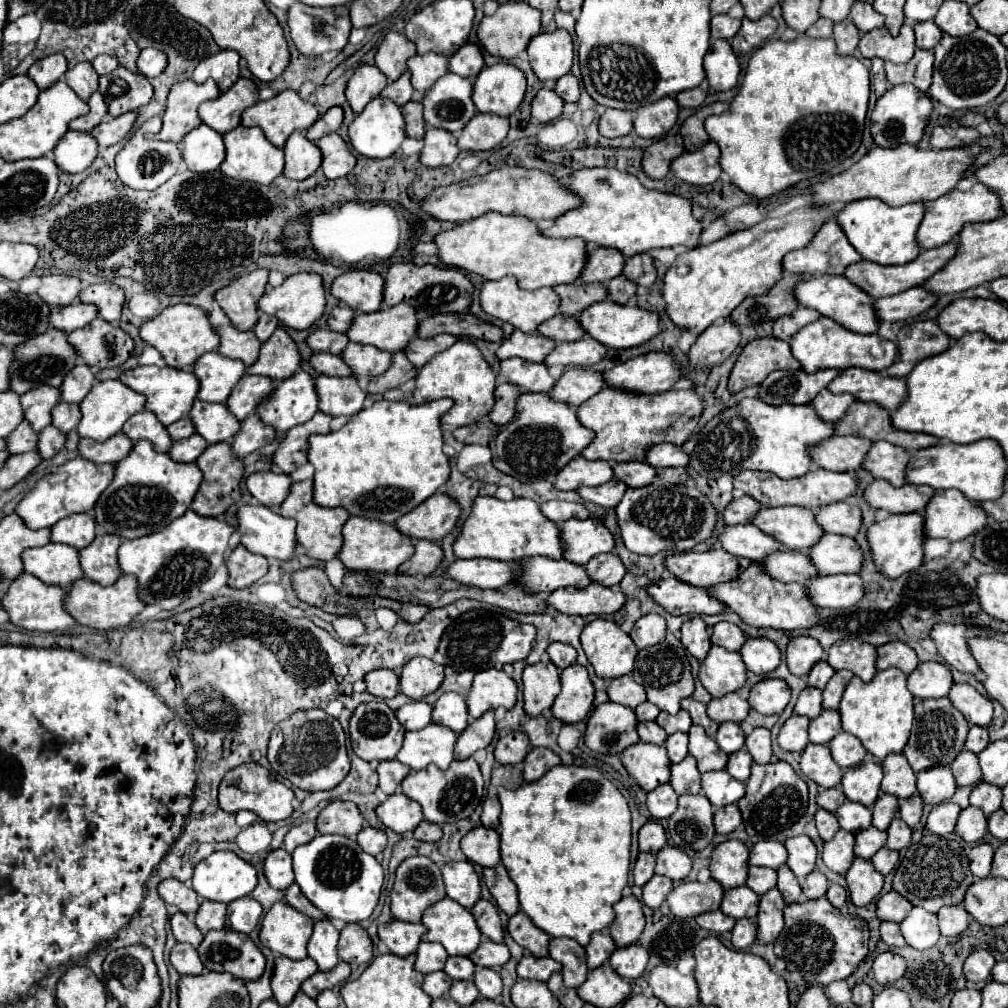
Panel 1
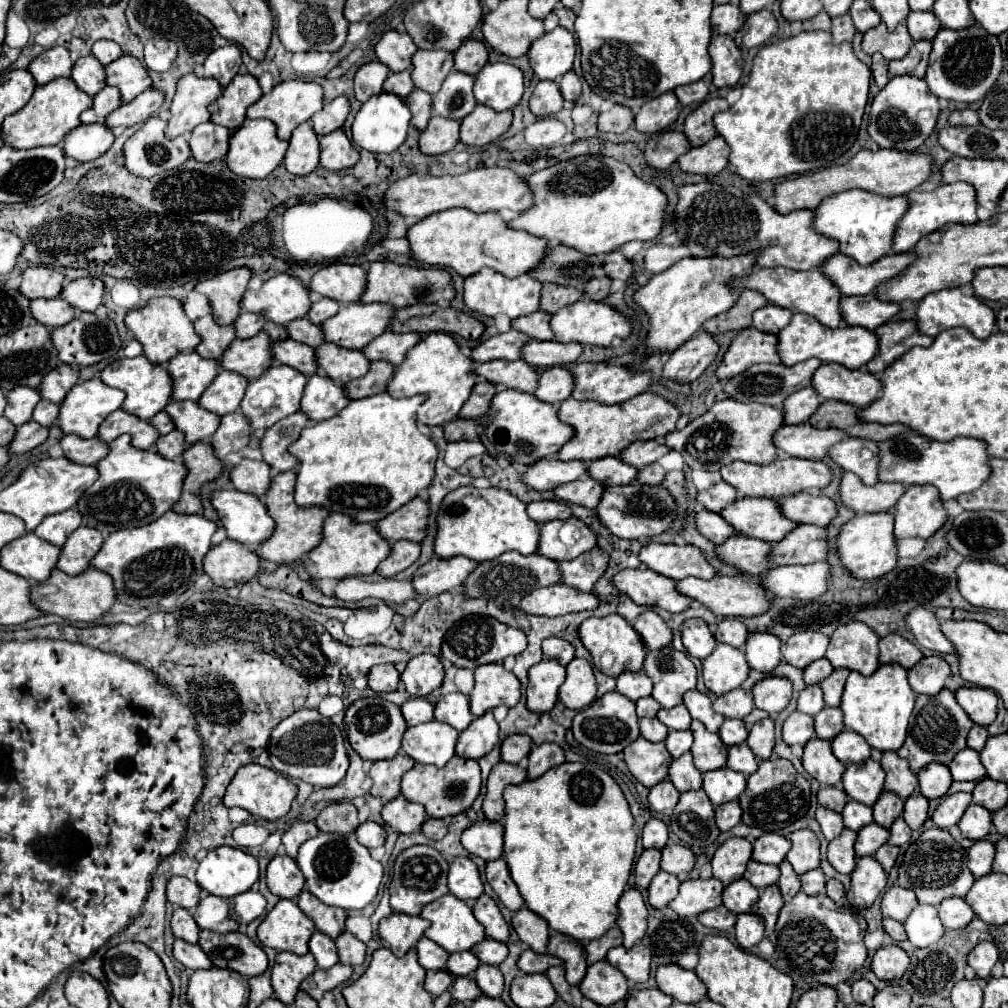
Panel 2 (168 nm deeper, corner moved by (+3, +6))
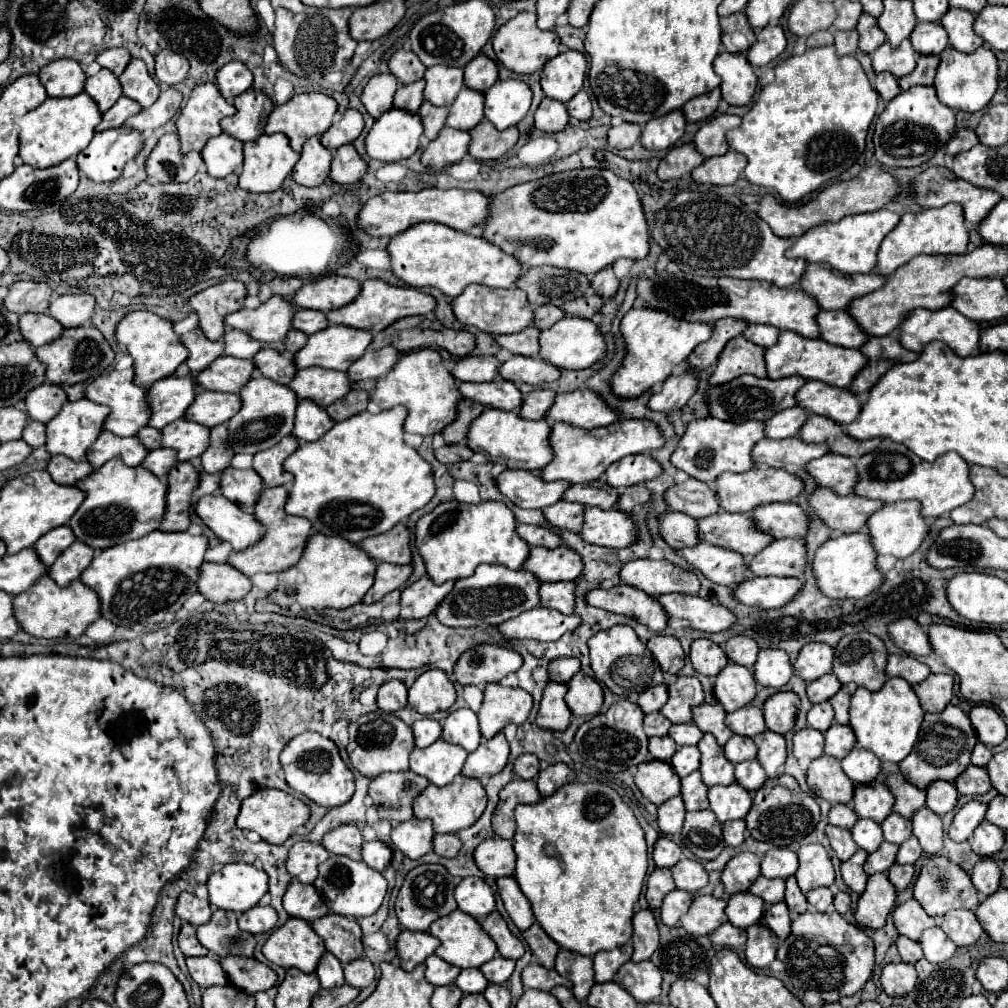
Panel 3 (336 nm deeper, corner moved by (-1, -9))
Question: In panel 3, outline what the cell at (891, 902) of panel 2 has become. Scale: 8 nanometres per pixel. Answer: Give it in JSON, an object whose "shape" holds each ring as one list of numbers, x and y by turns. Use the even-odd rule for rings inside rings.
{"shape":[[909,899,895,907,893,923,895,923,899,935,905,935,905,937,917,941,925,929,935,925,935,919,929,917,915,899]]}

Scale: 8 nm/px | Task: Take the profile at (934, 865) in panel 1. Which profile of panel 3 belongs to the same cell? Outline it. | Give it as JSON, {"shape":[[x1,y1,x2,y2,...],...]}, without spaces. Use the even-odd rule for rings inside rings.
{"shape":[[939,855,929,857,927,863,921,867,921,873,913,883,913,899,917,899,919,905,931,917,941,917,951,909,975,909,977,903,979,903,977,891,975,891,973,883,971,883,967,871,961,869,951,859,939,857]]}

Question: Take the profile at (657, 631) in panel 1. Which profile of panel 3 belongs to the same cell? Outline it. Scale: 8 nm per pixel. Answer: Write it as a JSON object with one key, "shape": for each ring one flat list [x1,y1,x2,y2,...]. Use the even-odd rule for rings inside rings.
{"shape":[[653,635,647,641,647,649,659,661,663,673,679,673,685,663,685,653,681,643,673,635]]}

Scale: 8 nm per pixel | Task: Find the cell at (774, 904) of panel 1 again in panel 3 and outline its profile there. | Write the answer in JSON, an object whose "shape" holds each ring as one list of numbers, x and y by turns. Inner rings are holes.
{"shape":[[781,901,781,903,775,903,775,905,769,905,767,911,765,911,765,917,763,917,763,923,779,937,779,941,785,941,787,935,789,935,789,909,787,909,787,903]]}

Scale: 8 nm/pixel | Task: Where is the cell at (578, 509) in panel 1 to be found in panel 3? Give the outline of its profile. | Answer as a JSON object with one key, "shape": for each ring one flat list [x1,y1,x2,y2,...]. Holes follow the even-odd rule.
{"shape":[[519,525,517,527,519,537,523,537,531,547,549,547,555,549,561,545,561,537,551,527,541,525]]}

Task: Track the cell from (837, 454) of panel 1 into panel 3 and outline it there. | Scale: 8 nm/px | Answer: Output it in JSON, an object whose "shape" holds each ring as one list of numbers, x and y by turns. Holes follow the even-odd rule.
{"shape":[[789,437,789,439,761,439,757,445,755,445,755,465,757,467,765,467,765,463,769,467,775,467,775,469,783,469,787,465,797,465,797,467,805,467,811,459,819,459,821,455,827,455,829,453,829,447,825,443,805,443,803,439,799,437]]}

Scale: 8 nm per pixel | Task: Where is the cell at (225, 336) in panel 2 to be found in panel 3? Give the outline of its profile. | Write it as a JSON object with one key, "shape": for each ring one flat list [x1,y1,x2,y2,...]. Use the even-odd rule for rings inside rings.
{"shape":[[201,329,185,333,181,339,183,345,189,349,189,357,185,363,191,369,191,373,201,373,217,357,223,355,223,341,209,341]]}

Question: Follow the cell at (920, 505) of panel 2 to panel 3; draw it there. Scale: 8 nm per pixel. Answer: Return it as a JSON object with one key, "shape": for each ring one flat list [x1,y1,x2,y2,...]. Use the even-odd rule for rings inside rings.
{"shape":[[903,501,903,503,887,503,883,509,879,509,871,519,867,521,873,545,879,555,893,555,897,559,905,559,915,553,915,549,927,539,929,525,925,517,921,515,921,503,919,501]]}

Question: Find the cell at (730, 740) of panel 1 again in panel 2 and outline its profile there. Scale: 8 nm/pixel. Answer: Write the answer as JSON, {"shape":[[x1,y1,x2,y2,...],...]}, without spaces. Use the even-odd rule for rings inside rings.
{"shape":[[725,720,721,730,719,730,719,736,721,740,727,744,727,746,735,746,735,744,741,744,747,740,749,732,745,728,745,722,743,720]]}

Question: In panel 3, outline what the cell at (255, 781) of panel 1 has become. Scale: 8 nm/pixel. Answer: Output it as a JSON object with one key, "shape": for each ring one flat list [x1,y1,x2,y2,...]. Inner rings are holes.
{"shape":[[259,789,241,803,241,811,237,815,237,827,257,831,263,841,279,845,289,839,293,829,305,825,307,819,309,819,309,807,301,799,279,789]]}

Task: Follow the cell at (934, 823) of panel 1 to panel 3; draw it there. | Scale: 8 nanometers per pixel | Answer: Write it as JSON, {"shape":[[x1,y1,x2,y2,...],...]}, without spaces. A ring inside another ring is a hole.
{"shape":[[979,801,965,803,955,813,955,819,947,831,947,837,953,841,967,841,973,835,975,827,985,819,985,811,987,811,987,805,983,805]]}

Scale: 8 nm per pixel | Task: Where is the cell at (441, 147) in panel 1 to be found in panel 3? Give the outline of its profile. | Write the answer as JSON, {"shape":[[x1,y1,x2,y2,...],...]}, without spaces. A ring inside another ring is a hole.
{"shape":[[443,127,439,131,439,137,427,145,427,149,421,155,421,163,429,169,441,171,445,165,457,163,467,153,469,145,469,133,467,131,455,131,451,127]]}

